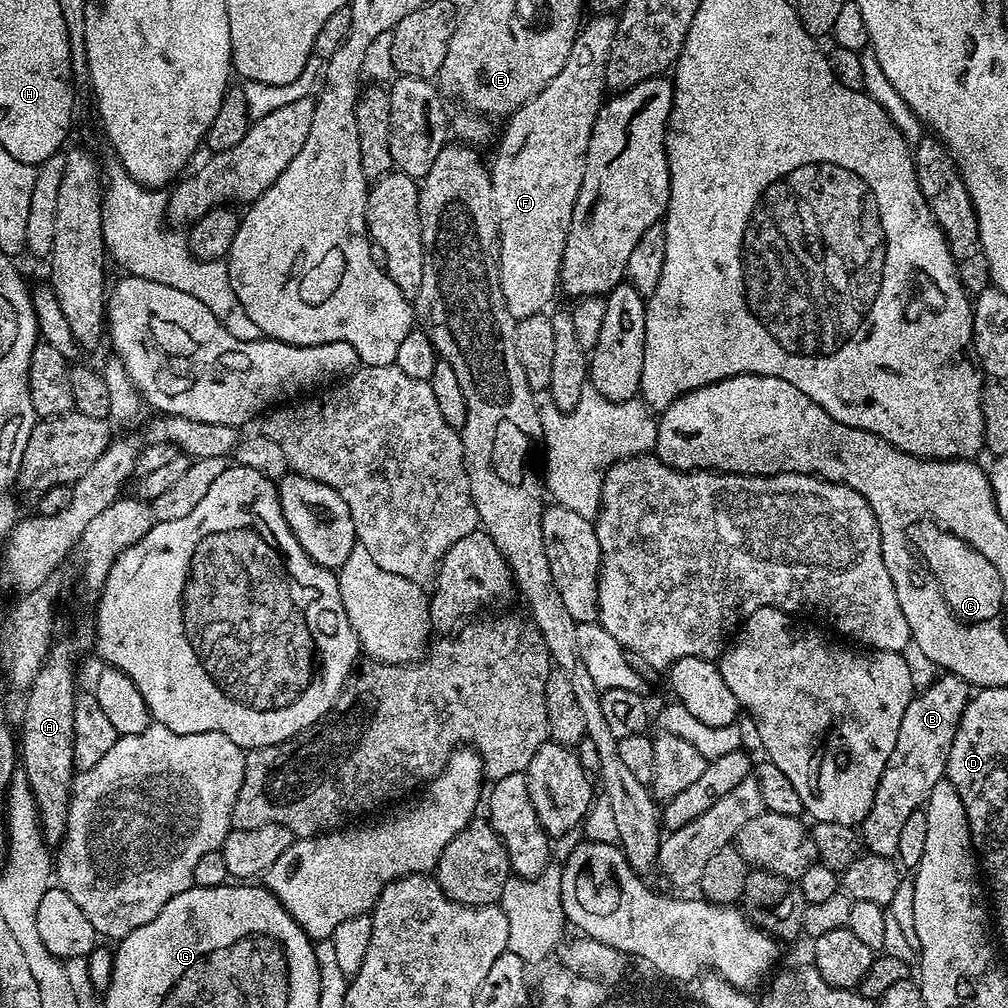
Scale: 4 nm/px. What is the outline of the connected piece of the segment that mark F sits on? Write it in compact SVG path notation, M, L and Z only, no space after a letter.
M596 14L593 20L583 25L574 38L574 46L570 46L570 58L566 58L566 66L550 78L550 82L538 95L530 98L517 110L507 117L504 128L504 137L500 140L500 145L496 148L496 161L491 161L490 175L492 178L492 207L496 210L496 223L500 229L500 285L506 298L506 306L510 310L513 320L521 320L523 316L529 316L535 312L544 312L551 302L555 292L558 292L560 282L560 263L564 253L564 243L566 234L572 225L572 215L574 214L574 202L578 198L578 190L582 190L582 174L586 174L586 154L590 146L592 137L592 127L596 121L596 115L600 112L600 105L606 96L606 85L604 83L604 67L610 54L612 39L616 33L617 17L612 14Z

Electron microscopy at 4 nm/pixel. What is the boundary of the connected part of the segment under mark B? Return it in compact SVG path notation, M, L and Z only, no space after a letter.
M944 674L937 677L930 687L913 695L902 716L898 728L898 742L890 753L890 762L882 770L870 814L858 826L863 847L869 852L895 857L902 825L910 814L921 811L928 802L930 790L939 780L945 779L950 746L954 746L954 734L960 725L965 706L970 699L969 685L959 676Z

